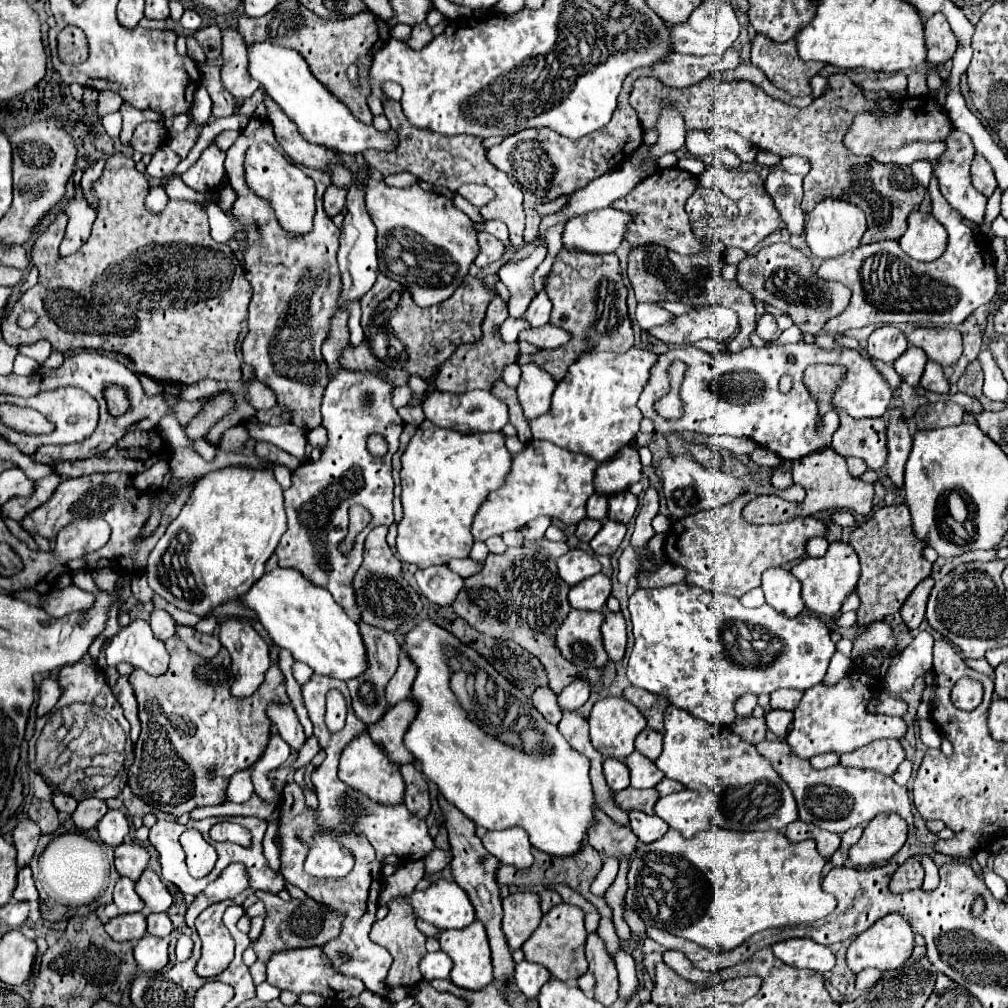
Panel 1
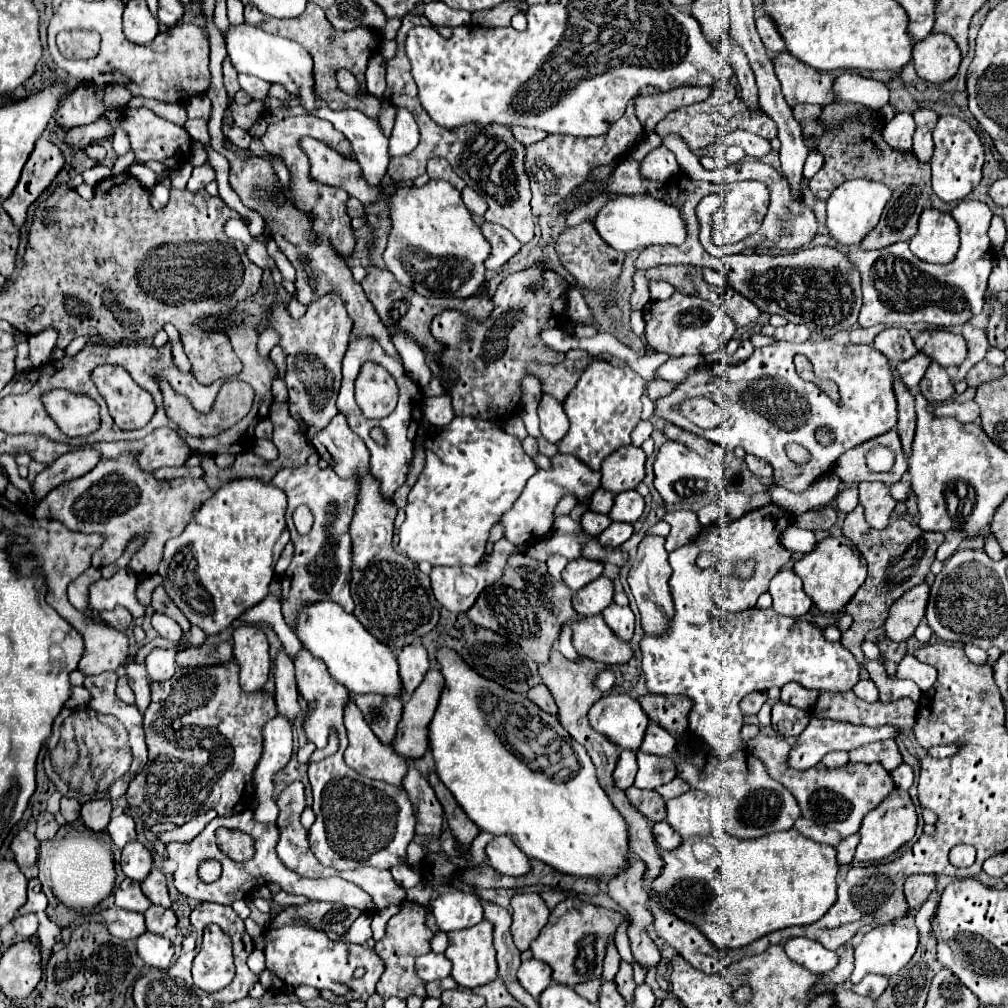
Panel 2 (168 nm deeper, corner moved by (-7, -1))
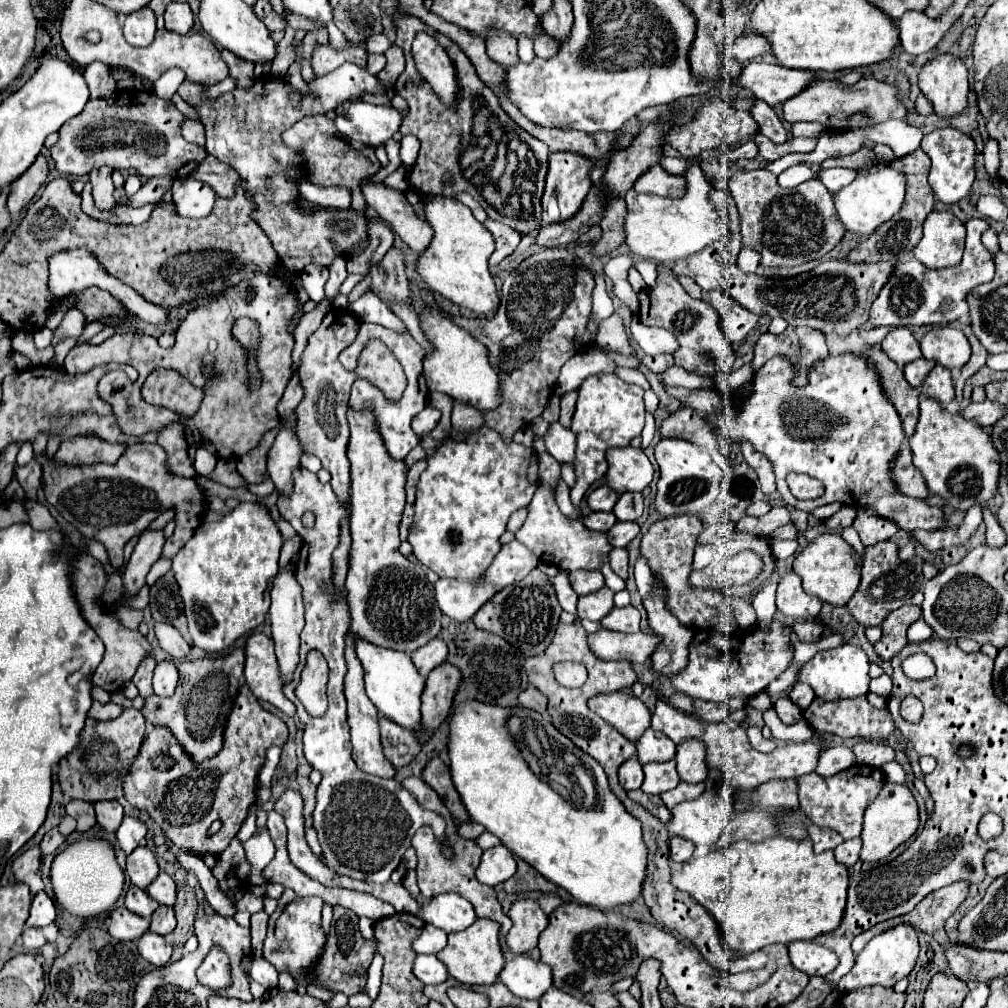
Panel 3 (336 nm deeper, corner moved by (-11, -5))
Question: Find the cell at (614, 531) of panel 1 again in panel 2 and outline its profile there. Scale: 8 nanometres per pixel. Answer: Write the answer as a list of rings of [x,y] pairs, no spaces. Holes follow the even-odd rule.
[[[612,522],[612,524],[598,536],[598,542],[600,542],[604,548],[618,548],[618,546],[624,544],[630,536],[632,536],[632,524]]]

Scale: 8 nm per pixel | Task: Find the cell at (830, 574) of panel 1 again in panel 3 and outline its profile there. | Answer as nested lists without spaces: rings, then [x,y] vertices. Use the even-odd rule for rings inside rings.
[[[820,534],[794,560],[794,572],[802,578],[806,594],[820,598],[832,606],[844,606],[860,584],[862,562],[854,548],[840,534]]]

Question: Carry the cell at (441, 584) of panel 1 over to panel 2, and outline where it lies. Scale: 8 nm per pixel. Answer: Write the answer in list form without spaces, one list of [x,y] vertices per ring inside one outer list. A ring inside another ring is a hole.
[[[506,538],[498,540],[494,544],[494,554],[490,556],[490,564],[488,568],[474,568],[474,566],[462,566],[462,568],[446,568],[446,566],[434,566],[430,572],[430,580],[432,580],[432,592],[436,596],[436,600],[450,612],[466,612],[474,600],[478,598],[478,594],[490,586],[492,582],[496,582],[502,576],[502,570],[506,566],[506,558],[516,552],[514,544],[510,544]]]

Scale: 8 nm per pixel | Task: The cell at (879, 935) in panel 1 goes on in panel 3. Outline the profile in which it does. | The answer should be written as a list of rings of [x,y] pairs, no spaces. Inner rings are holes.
[[[906,924],[894,926],[894,928],[874,936],[864,946],[864,950],[858,954],[856,964],[850,970],[850,974],[840,980],[840,984],[838,984],[840,992],[848,992],[848,990],[872,986],[872,984],[892,988],[898,980],[906,978],[912,972],[912,968],[916,964],[916,958],[918,958],[918,932],[912,926],[906,926]]]

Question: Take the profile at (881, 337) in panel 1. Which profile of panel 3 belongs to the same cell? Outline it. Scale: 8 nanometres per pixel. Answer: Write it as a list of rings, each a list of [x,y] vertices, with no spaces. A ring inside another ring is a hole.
[[[894,328],[884,340],[882,350],[888,354],[890,360],[894,360],[898,366],[906,366],[908,362],[922,356],[918,340],[912,336],[910,328]]]

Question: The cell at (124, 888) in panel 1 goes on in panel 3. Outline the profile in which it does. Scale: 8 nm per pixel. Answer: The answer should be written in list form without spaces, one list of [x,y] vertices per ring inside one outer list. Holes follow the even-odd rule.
[[[130,886],[128,892],[126,892],[126,898],[124,898],[124,904],[130,912],[138,914],[138,916],[152,916],[152,912],[158,908],[158,902],[152,900],[146,890],[142,888],[136,888],[136,886]]]

